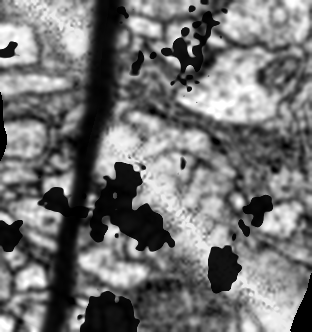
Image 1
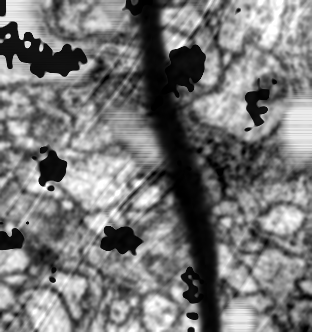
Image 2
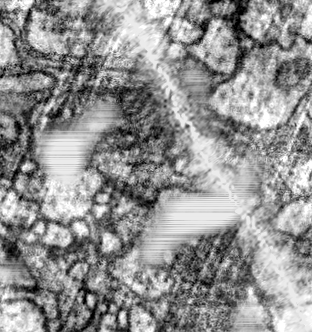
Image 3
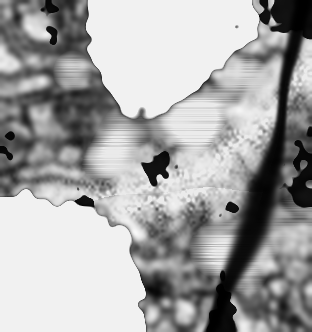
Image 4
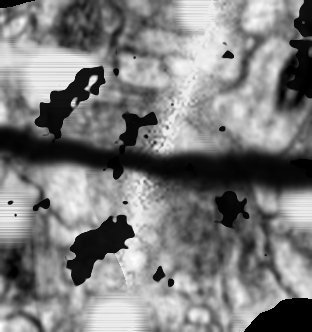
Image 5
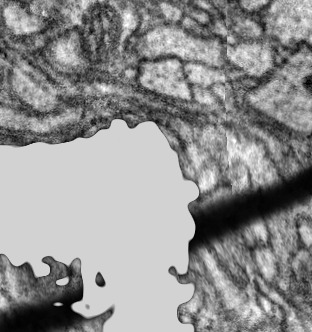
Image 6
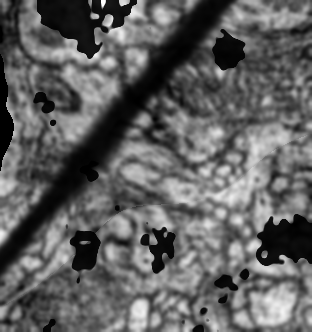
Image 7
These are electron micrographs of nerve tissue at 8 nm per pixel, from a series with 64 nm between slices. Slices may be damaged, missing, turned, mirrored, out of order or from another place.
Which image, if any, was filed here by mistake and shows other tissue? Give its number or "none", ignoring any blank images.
none

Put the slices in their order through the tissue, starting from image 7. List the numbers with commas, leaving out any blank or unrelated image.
7, 1, 3, 5, 2, 4, 6

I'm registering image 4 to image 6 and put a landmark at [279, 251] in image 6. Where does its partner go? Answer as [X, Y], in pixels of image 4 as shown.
[289, 278]

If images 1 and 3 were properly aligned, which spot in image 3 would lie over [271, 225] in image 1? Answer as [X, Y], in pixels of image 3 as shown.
[284, 228]

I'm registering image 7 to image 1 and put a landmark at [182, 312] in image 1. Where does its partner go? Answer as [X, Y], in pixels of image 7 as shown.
[72, 302]

